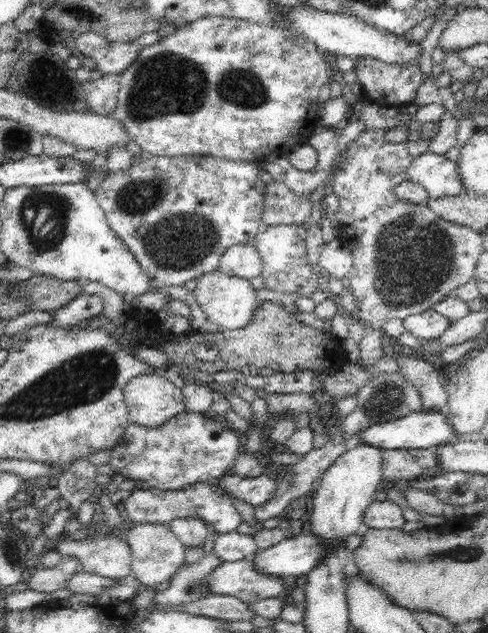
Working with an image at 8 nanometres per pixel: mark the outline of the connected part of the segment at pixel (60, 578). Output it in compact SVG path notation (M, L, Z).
M63 560L55 567L39 567L31 576L30 581L21 588L39 592L51 593L66 587L66 583L81 571L82 564L78 561Z

